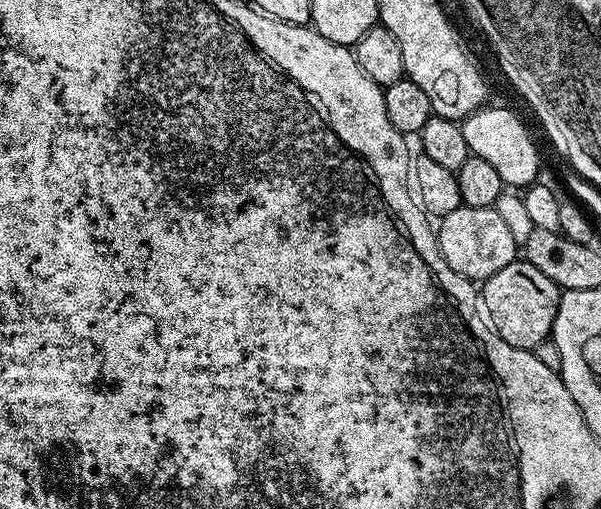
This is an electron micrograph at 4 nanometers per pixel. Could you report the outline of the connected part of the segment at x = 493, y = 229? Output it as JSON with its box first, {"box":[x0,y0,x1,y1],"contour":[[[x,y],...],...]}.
{"box":[436,205,519,283],"contour":[[[461,205],[451,215],[440,218],[436,226],[439,249],[443,251],[443,259],[451,263],[454,271],[459,271],[474,283],[483,283],[495,271],[503,271],[510,263],[518,260],[519,246],[511,239],[511,231],[503,223],[503,218],[494,207],[467,207]]]}

